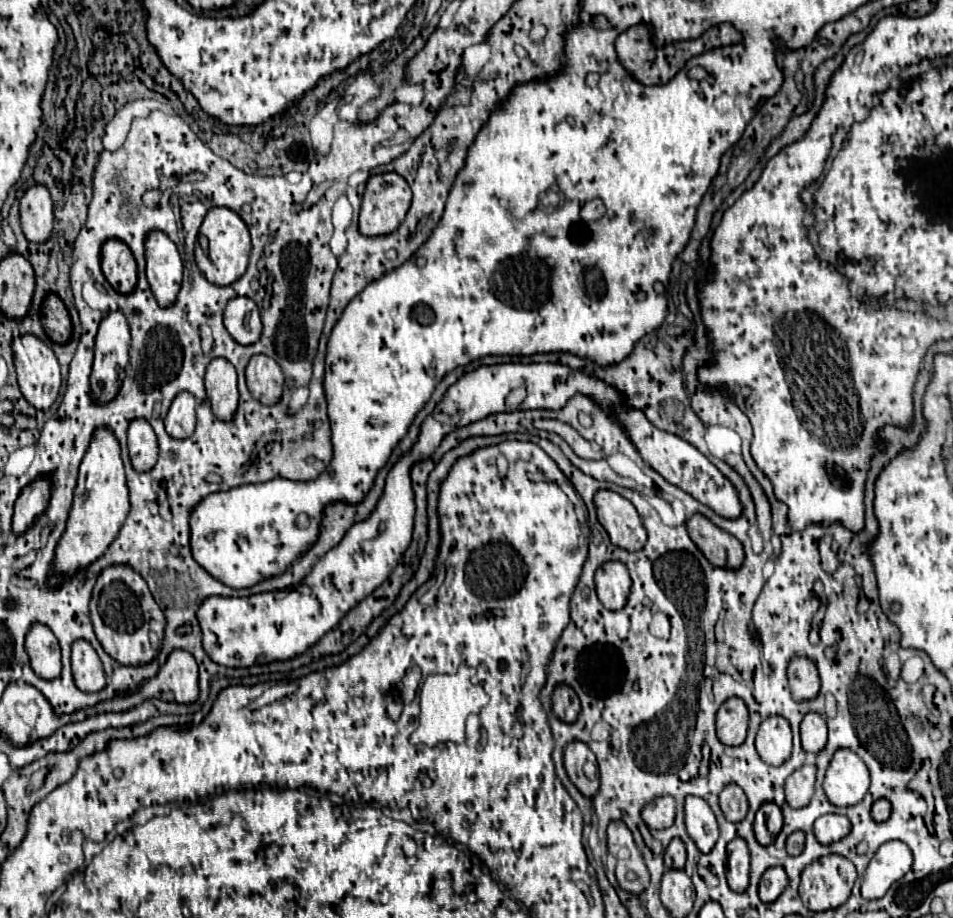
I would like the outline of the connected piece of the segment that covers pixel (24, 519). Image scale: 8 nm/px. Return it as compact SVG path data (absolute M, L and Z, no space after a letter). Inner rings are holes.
M40 478L22 490L14 508L14 534L22 534L26 526L34 524L34 518L46 510L46 498L50 496L50 480Z

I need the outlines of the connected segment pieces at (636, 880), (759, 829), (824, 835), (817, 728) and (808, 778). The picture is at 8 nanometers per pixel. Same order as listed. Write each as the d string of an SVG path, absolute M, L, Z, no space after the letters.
M612 822L608 826L608 852L616 858L616 878L622 890L642 894L650 884L644 858L632 838L632 832L624 822Z
M764 802L756 812L754 820L754 834L762 846L774 842L778 832L782 830L782 810L776 802Z
M824 814L814 822L814 834L818 842L832 844L850 832L850 820L842 814Z
M808 712L800 724L802 748L806 752L820 752L826 744L826 720L816 712Z
M804 764L802 768L794 770L786 778L786 802L792 808L802 808L810 802L814 794L814 780L816 780L816 766L814 764Z

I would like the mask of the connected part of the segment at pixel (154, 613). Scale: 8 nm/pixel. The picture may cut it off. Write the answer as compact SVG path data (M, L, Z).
M114 564L102 570L92 590L90 618L98 642L116 662L136 666L150 662L158 654L166 618L152 598L146 580L128 564Z

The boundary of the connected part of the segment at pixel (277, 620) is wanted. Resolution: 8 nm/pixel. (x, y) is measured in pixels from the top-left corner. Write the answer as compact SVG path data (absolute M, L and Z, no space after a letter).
M408 450L388 472L386 478L386 488L382 498L378 500L376 508L372 510L372 514L362 520L356 522L342 538L342 542L338 546L334 546L334 550L328 550L312 568L311 572L304 579L304 583L312 588L310 594L300 594L298 590L278 590L278 592L262 592L262 594L254 594L254 596L246 596L246 598L222 598L222 596L210 596L206 598L196 616L202 628L202 646L206 650L206 654L222 664L222 666L232 666L232 668L240 668L240 666L252 666L258 660L290 660L298 654L302 654L302 650L306 650L306 646L310 646L310 642L318 642L318 638L322 638L322 634L326 634L326 630L332 630L334 626L338 626L342 614L346 614L350 608L354 608L362 598L366 598L366 594L370 594L374 588L378 588L390 574L390 570L394 568L394 562L398 562L398 558L402 556L402 550L406 550L406 546L410 544L410 534L412 534L412 524L414 524L414 492L412 492L412 484L410 484L410 466L414 462L418 462L418 458L424 456L416 456L416 450Z

